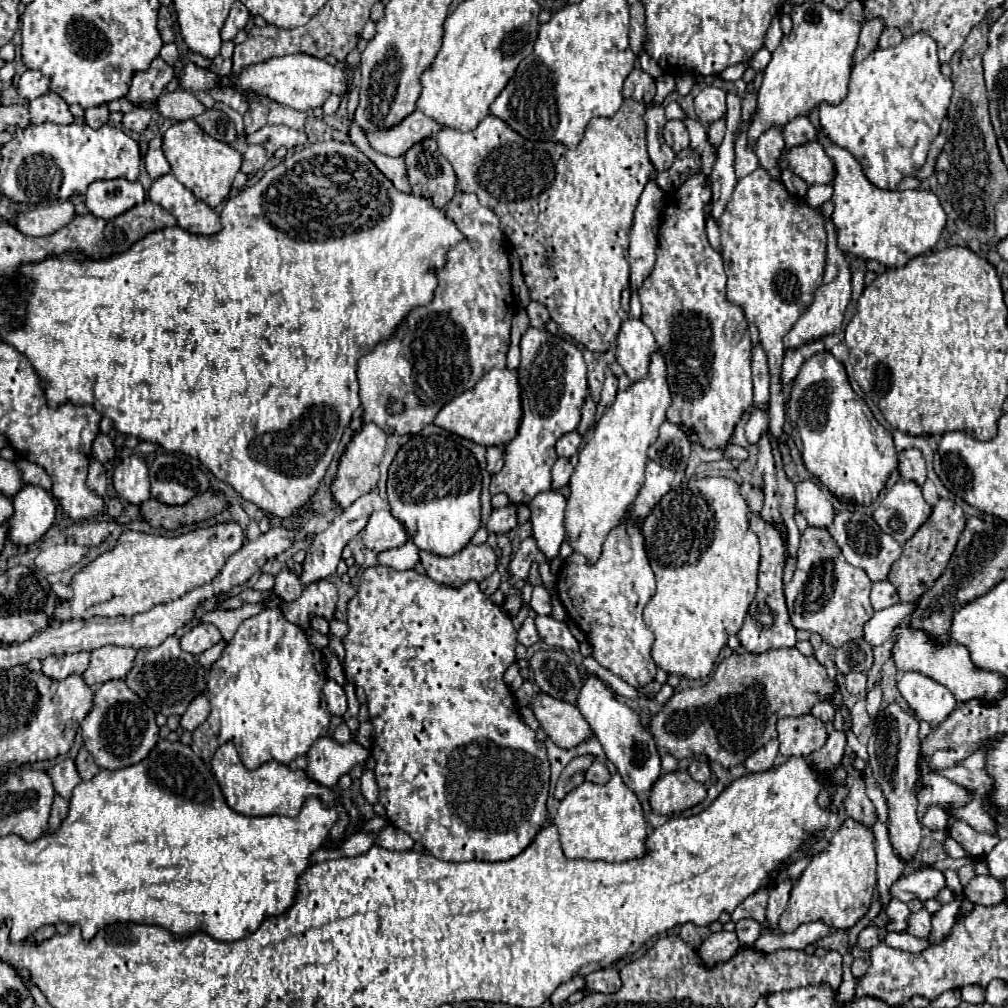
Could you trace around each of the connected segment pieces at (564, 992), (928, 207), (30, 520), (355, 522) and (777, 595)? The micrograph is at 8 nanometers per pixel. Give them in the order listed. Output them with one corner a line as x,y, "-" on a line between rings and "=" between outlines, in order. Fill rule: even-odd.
574,977
574,981
568,981
568,983
560,985
560,987
552,993
552,997
550,997
552,1005
564,1005
566,999
568,999
574,991
578,991
578,989
584,989
584,979
582,979
582,977
=
820,133
818,141
824,145
826,153
834,159
836,177
834,177
834,213
832,221
838,227
838,247
844,253
852,253
862,259
874,259
886,267
900,269
908,263
910,257
922,255
934,249
938,243
944,225
946,213
932,191
914,189
914,191
884,191
872,185
858,161
846,151
838,149
830,139
=
24,485
14,497
14,515
10,519
8,537
16,545
30,545
42,539
42,535
56,521
56,499
42,487
=
370,491
370,493
362,495
362,497
360,497
358,501
354,501
346,511
342,511
340,515
336,515
336,519
330,523
330,527
328,527
326,531
322,531
322,533
318,533
318,535
314,537
314,541
312,541
312,545
310,545
310,549
308,549
308,555
306,555
304,563
302,563
302,573
298,575
298,579
300,579
302,585
310,585
310,583
314,583
314,581
326,579
326,577
330,577
330,575
336,573
336,565
338,565
338,561
342,559
342,549
346,547
346,543
348,543
352,537
356,537
356,535
366,527
370,515
372,515
372,511
374,511
374,509
372,509
372,497
374,497
374,495
376,495
376,491
=
750,515
750,529
754,529
754,533
760,539
762,559
760,559
760,571
758,571
758,593
748,609
742,629
738,631
738,639
748,653
758,655
758,653
766,653
778,647
794,647
798,639
796,639
796,629
786,609
786,601
784,601
786,599
784,585
782,585
782,565
786,559
784,541
780,533
776,529
770,529
770,525
766,525
758,515

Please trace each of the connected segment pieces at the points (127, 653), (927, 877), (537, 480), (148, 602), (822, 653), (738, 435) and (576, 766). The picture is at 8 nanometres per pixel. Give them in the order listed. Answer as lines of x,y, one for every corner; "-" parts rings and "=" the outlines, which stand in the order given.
116,645
96,649
92,651
90,667
82,677
90,687
102,685
112,679
124,679
134,667
136,653
138,651
134,647
116,647
=
926,867
922,871
910,873
908,877
900,877
890,887
890,895
892,899
900,899
904,903
912,899
926,901
926,899
934,899
942,887
944,887
944,875
938,873
938,869
934,867
=
528,327
520,341
522,361
518,367
520,389
522,389
522,425
518,437
510,441
506,449
506,461
500,473
492,475
490,493
506,493
512,503
528,505
538,493
550,491
550,469
558,459
554,443
578,427
580,409
588,393
586,363
582,351
546,329
=
236,521
196,529
178,537
124,531
112,551
106,551
74,575
70,583
74,599
60,603
54,619
68,621
88,619
94,615
132,617
136,613
150,611
158,603
174,601
194,587
212,581
220,573
226,559
234,555
242,543
244,531
=
822,643
822,647
816,649
816,653
814,653
814,657
826,667
829,678
836,682
837,668
834,664
834,655
836,655
836,649
826,643
=
750,409
742,415
742,421
738,423
738,427
734,429
734,437
730,439
730,443
734,443
734,445
740,445
740,447
748,447
750,443
748,443
748,439
746,439
746,435
744,435
744,423
746,423
746,417
750,415
=
576,757
574,761
570,761
570,765
566,765
566,769
562,771
558,783
556,783
556,799
566,797
566,793
570,793
572,789
576,789
578,785
584,783
584,773
590,767
590,763
594,761
594,757

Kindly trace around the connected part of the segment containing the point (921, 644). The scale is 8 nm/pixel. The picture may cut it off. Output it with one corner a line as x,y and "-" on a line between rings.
898,625
894,629
894,633
896,633
896,641
892,645
892,659
894,659
898,671
920,671
920,673
932,677
934,681
948,687
958,703
970,701
974,697
994,699
994,697
1002,695
1004,677
998,673
978,669
970,661
970,653
966,653
966,647
954,645
952,641
942,643
940,639
932,637
930,633
926,633
922,629
914,629
910,625

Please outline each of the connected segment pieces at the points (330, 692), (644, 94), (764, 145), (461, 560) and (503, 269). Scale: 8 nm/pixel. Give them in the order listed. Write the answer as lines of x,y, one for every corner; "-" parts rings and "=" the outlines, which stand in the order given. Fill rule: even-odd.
328,681
324,685
324,697
326,697
326,703
328,703
328,711
332,715
342,717
346,713
346,693
338,683
=
636,67
624,81
624,97
648,105
648,103
652,103
654,95
656,95
654,79
646,71
=
772,127
766,133
762,133
762,137
756,143
756,155
760,161
760,167
764,167
772,179
780,181
780,153
784,149
784,141
782,141
782,129
=
468,543
460,553
452,557
440,557
428,551
418,551
420,563
426,575
448,587
462,587
468,581
484,581
496,571
496,551
490,545
472,545
=
456,191
454,199
446,205
444,209
446,217
452,219
456,223
456,227
460,229
460,233
464,235
464,241
460,241
458,245
450,247
450,251
446,253
446,263
442,269
438,269
436,277
438,277
438,287
434,291
434,299
430,301
430,305
422,305
422,307
416,307
412,309
404,321
396,327
394,335
390,339
384,339
380,341
374,351
370,351
368,355
364,355
360,361
358,361
358,381
360,381
360,401
362,401
362,407
364,407
364,421
366,423
376,423
386,435
406,435
406,433
420,433
428,423
434,421
434,413
438,413
438,409
442,409
442,405
446,405
446,401
452,401
458,393
464,393
466,389
470,389
480,377
482,373
490,371
490,369
504,369
506,367
506,353
508,353
508,345
510,345
510,319
514,315
514,305
516,305
516,299
514,299
514,293
512,293
512,285
510,285
510,261
508,261
508,253
504,249
504,235
498,227
498,217
492,209
480,205
478,197
472,195
472,193
464,193
464,191
-
472,241
478,243
478,247
472,247

